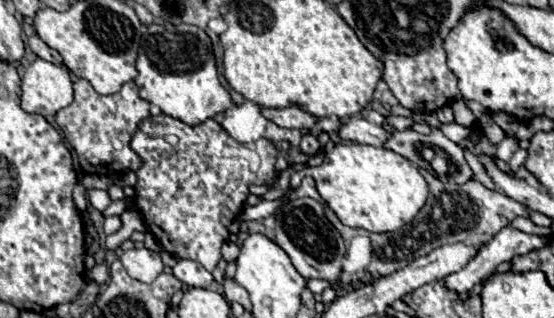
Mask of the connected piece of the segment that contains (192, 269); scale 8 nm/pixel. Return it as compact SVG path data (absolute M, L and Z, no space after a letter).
M179 260L173 268L173 274L187 286L209 288L213 284L213 276L199 262L193 260Z

